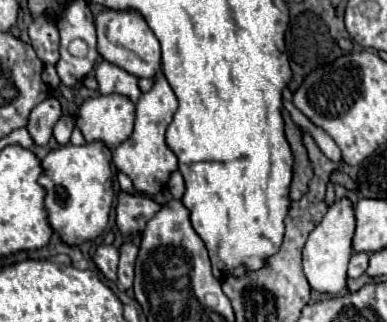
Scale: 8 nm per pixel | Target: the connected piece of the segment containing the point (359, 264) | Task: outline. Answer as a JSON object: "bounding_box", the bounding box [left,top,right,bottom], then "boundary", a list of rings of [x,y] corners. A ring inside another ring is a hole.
{"bounding_box":[349,253,369,279],"boundary":[[[357,253],[357,255],[353,255],[351,261],[349,261],[349,277],[355,279],[355,277],[363,275],[365,269],[367,269],[367,263],[369,263],[369,255],[367,255],[367,253]]]}

